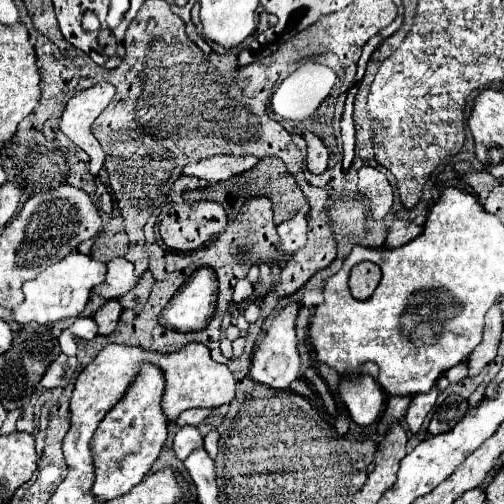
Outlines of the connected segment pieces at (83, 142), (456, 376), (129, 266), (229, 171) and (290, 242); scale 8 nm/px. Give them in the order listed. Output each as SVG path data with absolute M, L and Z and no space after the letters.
M98 82L92 88L72 96L60 118L60 130L90 156L90 172L94 176L98 176L104 164L104 152L90 126L108 106L112 96L114 86L110 82Z
M460 362L460 364L452 366L452 368L446 372L446 378L448 378L450 384L454 384L454 382L466 378L466 362Z
M114 258L108 262L106 280L98 284L98 288L94 288L94 294L106 300L120 298L126 292L130 292L136 282L138 282L138 276L134 274L134 264L128 262L126 258Z
M220 154L220 156L212 156L212 158L204 158L200 162L190 162L184 166L184 174L186 176L196 176L202 178L206 182L220 182L220 180L228 180L236 174L242 174L250 168L254 168L254 164L258 162L256 156L228 156L228 154Z
M294 214L292 220L278 224L280 234L280 248L284 254L294 254L296 250L306 244L306 216Z

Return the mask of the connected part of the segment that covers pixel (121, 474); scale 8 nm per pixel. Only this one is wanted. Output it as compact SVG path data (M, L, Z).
M142 366L136 382L126 390L124 398L106 414L92 436L92 454L96 480L92 494L100 502L108 502L130 492L152 468L166 442L168 420L160 408L160 396L164 392L164 376L156 366Z

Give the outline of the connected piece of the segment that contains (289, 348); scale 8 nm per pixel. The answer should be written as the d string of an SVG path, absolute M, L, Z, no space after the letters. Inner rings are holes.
M288 304L272 322L270 330L266 332L266 338L260 342L260 346L254 352L252 358L252 368L250 368L250 376L252 380L266 384L270 388L278 388L278 390L288 390L290 384L298 378L300 374L300 352L298 352L298 338L296 338L296 316L298 316L298 304Z

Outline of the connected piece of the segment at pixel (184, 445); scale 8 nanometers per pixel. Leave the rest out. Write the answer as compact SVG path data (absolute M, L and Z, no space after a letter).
M182 426L174 436L172 448L180 460L186 460L186 456L200 444L202 444L202 436L198 434L198 430L194 426Z

